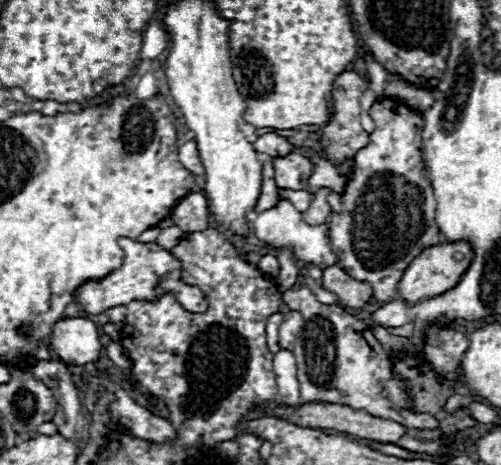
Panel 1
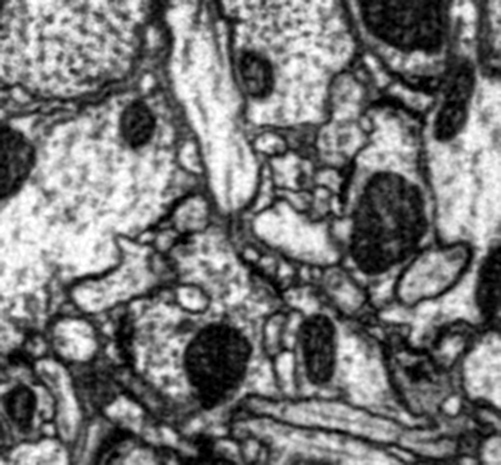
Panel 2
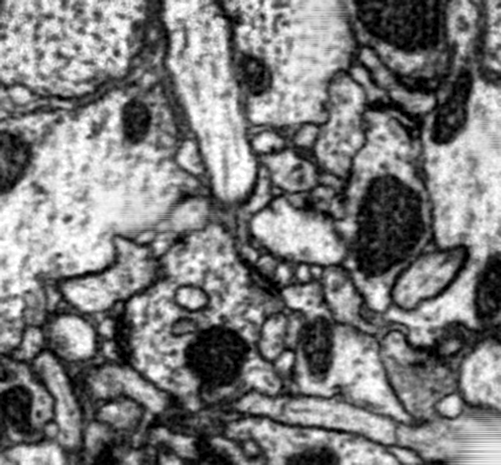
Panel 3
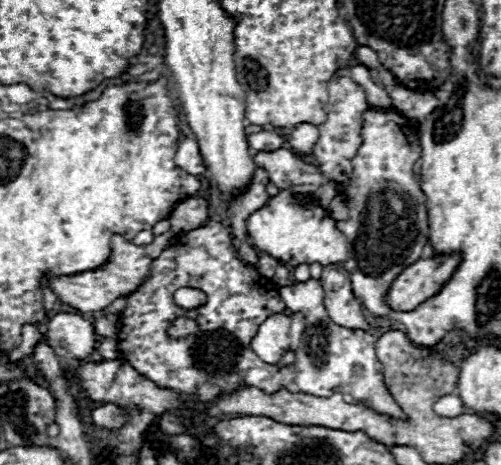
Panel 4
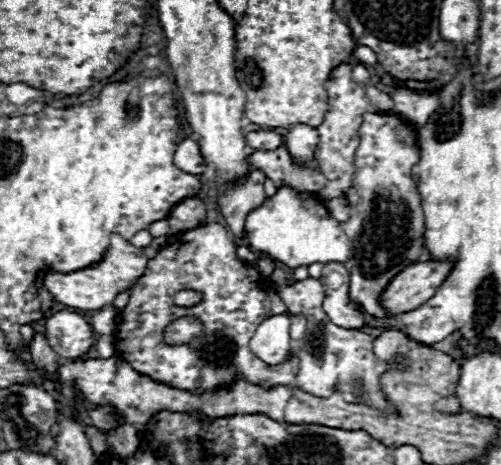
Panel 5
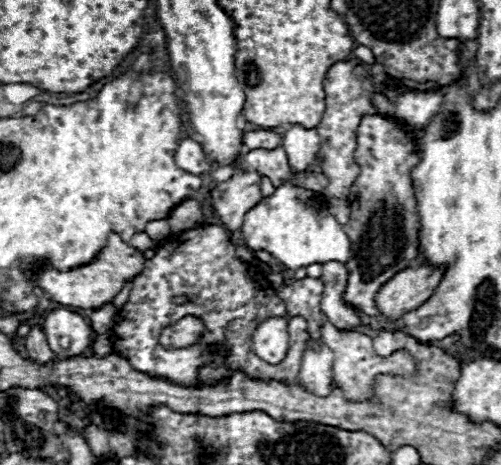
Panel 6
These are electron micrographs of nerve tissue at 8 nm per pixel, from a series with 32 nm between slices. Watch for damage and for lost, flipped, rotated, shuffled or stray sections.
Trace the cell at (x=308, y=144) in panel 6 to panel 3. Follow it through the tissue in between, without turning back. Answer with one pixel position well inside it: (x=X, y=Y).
(x=308, y=134)

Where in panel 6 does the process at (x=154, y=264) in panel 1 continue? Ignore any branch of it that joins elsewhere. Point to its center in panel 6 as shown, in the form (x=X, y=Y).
(x=90, y=286)

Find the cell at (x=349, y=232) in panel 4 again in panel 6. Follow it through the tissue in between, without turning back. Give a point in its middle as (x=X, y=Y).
(x=384, y=229)

